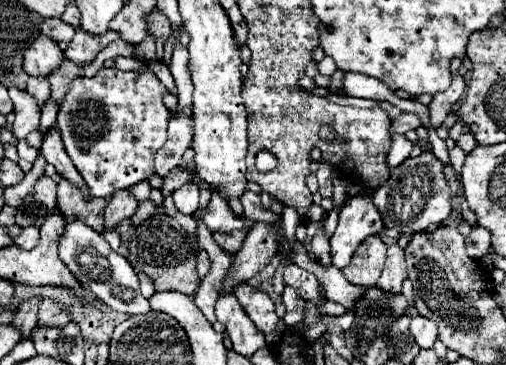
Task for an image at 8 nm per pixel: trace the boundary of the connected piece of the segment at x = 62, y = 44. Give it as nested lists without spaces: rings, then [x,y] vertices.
[[[45,19],[43,25],[41,25],[41,33],[45,37],[49,37],[53,43],[57,43],[57,47],[61,51],[65,51],[69,47],[69,43],[73,41],[75,29],[65,25],[61,19]]]

